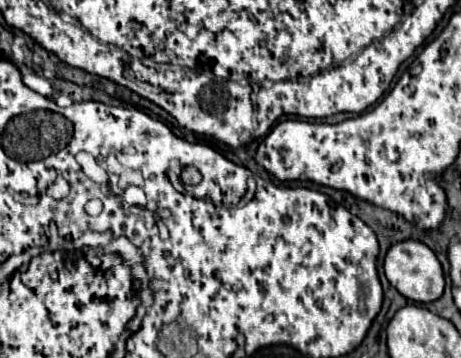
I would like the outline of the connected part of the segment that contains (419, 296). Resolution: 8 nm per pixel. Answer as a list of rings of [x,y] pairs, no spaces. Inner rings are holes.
[[[405,240],[405,242],[397,242],[393,244],[383,260],[383,270],[385,276],[389,280],[391,286],[395,286],[405,298],[413,300],[413,302],[433,302],[443,294],[445,288],[445,278],[443,278],[443,270],[439,260],[435,258],[435,254],[431,252],[429,246],[425,246],[423,242],[417,240]]]

